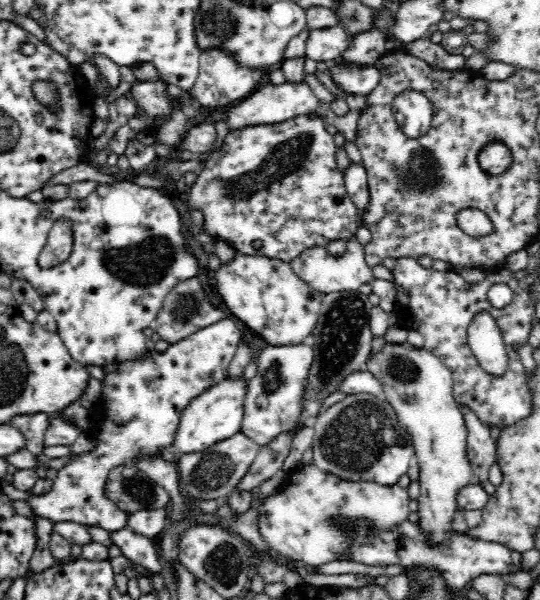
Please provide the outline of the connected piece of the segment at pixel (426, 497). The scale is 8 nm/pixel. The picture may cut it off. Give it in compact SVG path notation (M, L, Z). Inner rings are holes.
M407 341L402 343L388 342L382 350L374 354L367 363L367 371L372 373L384 390L384 399L390 403L397 415L400 427L404 429L414 444L415 457L420 467L419 483L420 497L418 497L419 526L423 531L429 531L429 539L433 543L442 543L446 539L446 533L452 525L452 517L460 511L456 504L456 497L460 489L475 482L475 477L470 469L470 462L466 458L467 426L462 417L459 404L453 395L453 378L448 367L444 365L435 354L423 347L415 347Z

